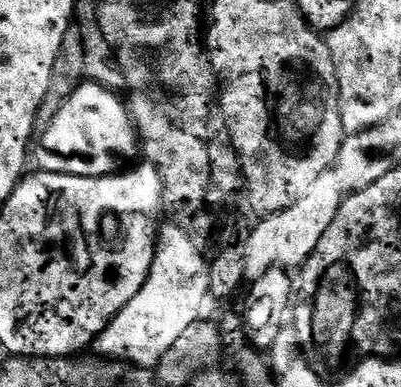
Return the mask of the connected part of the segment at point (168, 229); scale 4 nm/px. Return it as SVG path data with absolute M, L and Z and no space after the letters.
M164 223L157 232L157 243L155 246L155 257L149 278L145 286L131 299L114 318L109 322L109 326L95 341L93 348L100 357L110 358L115 362L126 362L141 368L154 369L159 363L159 359L181 338L184 330L189 330L195 320L200 319L203 308L203 299L208 299L208 288L210 278L208 276L208 261L203 261L204 253L195 247L195 243L185 234L185 230L178 228L176 224Z

